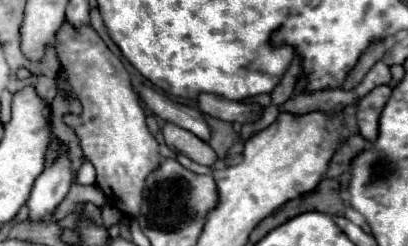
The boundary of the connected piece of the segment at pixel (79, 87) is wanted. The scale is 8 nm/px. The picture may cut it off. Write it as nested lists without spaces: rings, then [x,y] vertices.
[[[65,20],[51,46],[57,52],[67,82],[83,104],[79,116],[65,116],[63,122],[75,130],[85,158],[93,162],[97,186],[103,190],[107,204],[135,218],[141,208],[141,184],[145,184],[145,176],[157,168],[161,156],[157,140],[147,130],[145,112],[131,86],[129,72],[89,24],[75,28]]]

